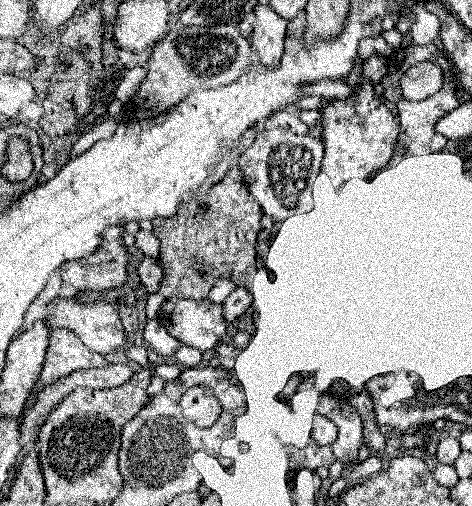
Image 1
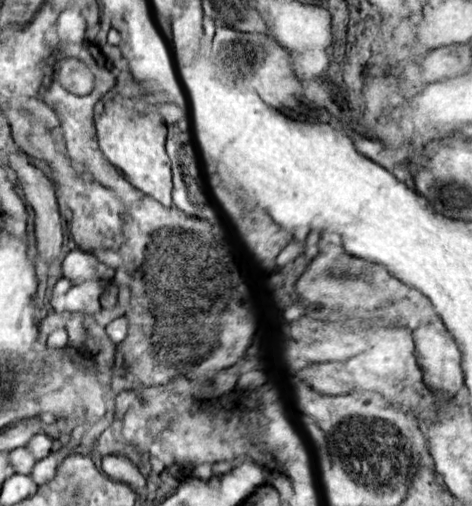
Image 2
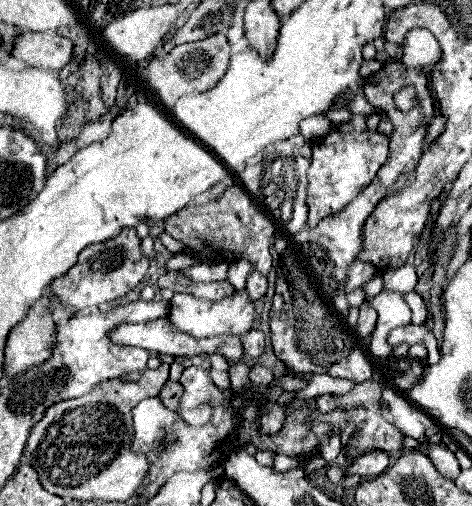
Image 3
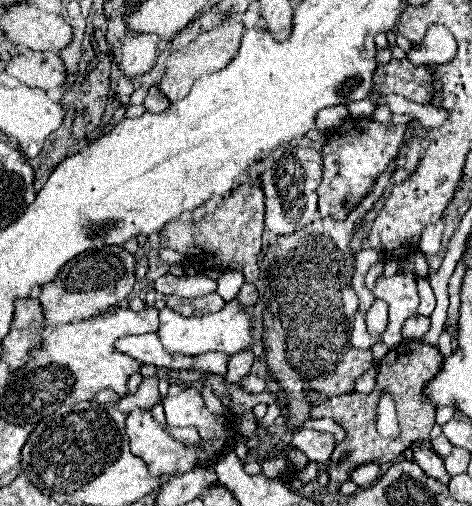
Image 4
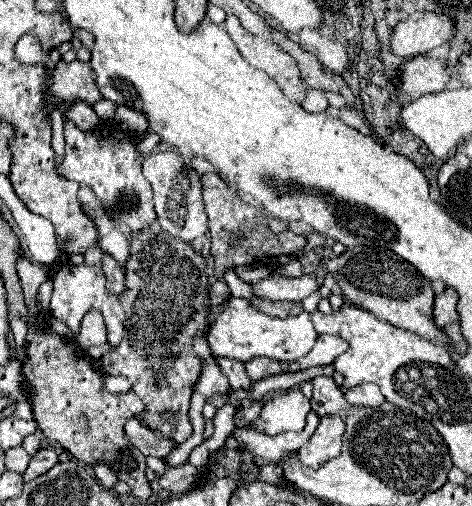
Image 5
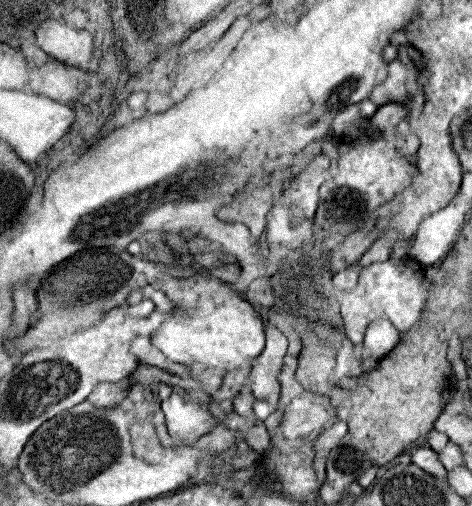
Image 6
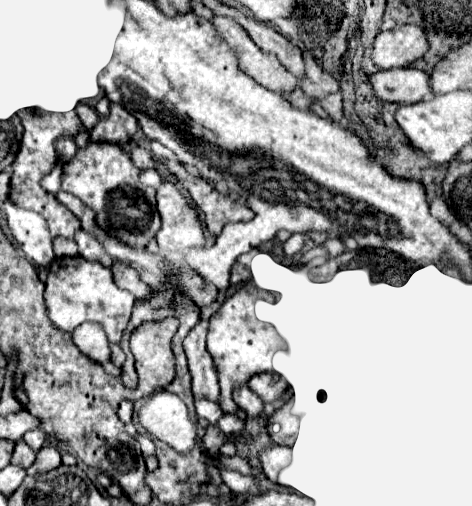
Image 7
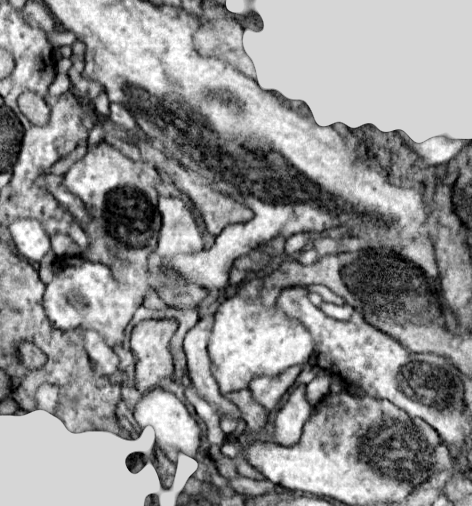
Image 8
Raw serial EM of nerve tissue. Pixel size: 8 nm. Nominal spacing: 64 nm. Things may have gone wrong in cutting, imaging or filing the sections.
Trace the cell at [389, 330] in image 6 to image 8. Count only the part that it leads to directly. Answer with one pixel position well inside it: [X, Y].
[105, 362]

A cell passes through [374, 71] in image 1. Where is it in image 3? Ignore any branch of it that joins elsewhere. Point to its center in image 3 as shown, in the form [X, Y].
[360, 106]

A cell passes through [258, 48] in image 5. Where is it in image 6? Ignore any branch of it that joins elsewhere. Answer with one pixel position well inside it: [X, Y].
[196, 71]

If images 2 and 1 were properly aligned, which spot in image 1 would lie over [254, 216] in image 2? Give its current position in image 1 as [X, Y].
[194, 210]

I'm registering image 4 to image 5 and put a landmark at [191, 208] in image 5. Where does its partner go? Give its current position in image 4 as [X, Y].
[280, 208]

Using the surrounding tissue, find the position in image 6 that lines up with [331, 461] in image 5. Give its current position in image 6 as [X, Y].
[140, 461]

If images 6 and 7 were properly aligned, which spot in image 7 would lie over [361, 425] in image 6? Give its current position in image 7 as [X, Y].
[110, 425]

